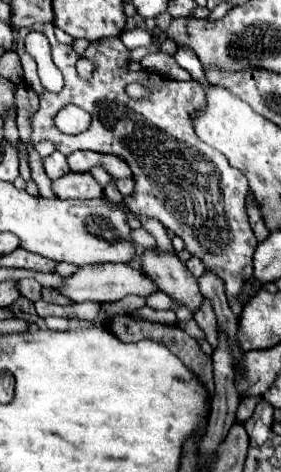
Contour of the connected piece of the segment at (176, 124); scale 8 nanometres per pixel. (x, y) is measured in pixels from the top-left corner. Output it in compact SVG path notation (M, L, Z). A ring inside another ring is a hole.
M33 25L31 29L17 31L17 53L25 71L25 83L37 91L41 107L31 117L33 121L33 143L49 139L57 145L57 151L69 155L79 149L117 155L133 171L135 191L125 199L125 209L137 215L147 215L163 223L165 229L173 231L185 241L185 249L191 257L203 261L205 269L215 273L223 285L231 311L235 317L241 315L247 299L243 299L243 287L253 277L253 253L257 239L251 231L249 217L245 211L245 197L249 191L247 179L239 169L233 169L229 161L195 135L193 113L205 109L205 91L197 81L173 81L159 73L139 71L139 83L151 89L151 99L131 99L125 93L129 83L137 81L137 75L127 71L127 47L119 37L91 43L83 57L93 61L91 79L81 79L75 71L79 55L71 45L61 45L55 39L53 25ZM31 31L41 31L53 49L53 63L65 77L65 87L59 93L47 91L37 77L37 63L25 51L23 37ZM65 105L79 105L91 113L91 125L85 133L65 135L61 133L53 117Z

